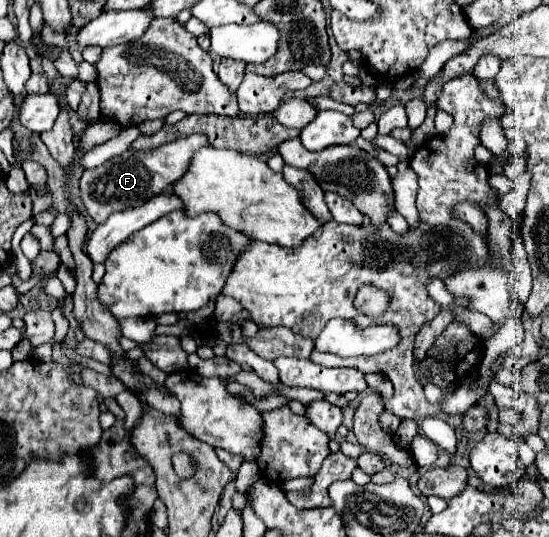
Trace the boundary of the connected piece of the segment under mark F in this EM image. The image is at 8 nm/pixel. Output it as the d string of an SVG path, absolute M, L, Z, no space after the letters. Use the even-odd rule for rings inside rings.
M193 133L185 139L165 143L151 151L127 149L125 153L109 159L101 167L85 171L79 185L81 185L81 199L83 199L89 215L97 223L103 223L115 211L125 211L125 209L137 207L137 205L145 203L147 199L151 199L153 195L169 191L173 187L173 183L179 181L187 173L187 169L193 161L193 155L201 147L207 147L207 145L209 145L207 135Z

